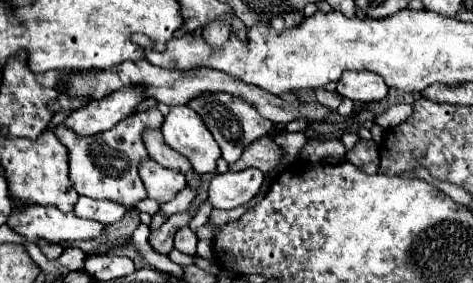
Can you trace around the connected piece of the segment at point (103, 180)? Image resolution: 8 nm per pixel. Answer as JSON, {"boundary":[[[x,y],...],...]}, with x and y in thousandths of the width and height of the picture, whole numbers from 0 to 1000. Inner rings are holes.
{"boundary":[[[319,378],[311,392],[281,399],[256,435],[247,435],[239,456],[192,484],[171,484],[159,463],[142,456],[133,435],[116,442],[108,463],[146,527],[146,633],[167,689],[192,703],[239,703],[281,739],[285,717],[311,696],[307,654],[294,625],[294,583],[315,555],[302,505],[302,470],[315,456],[336,456],[340,442],[345,442],[340,392],[332,378]]]}

